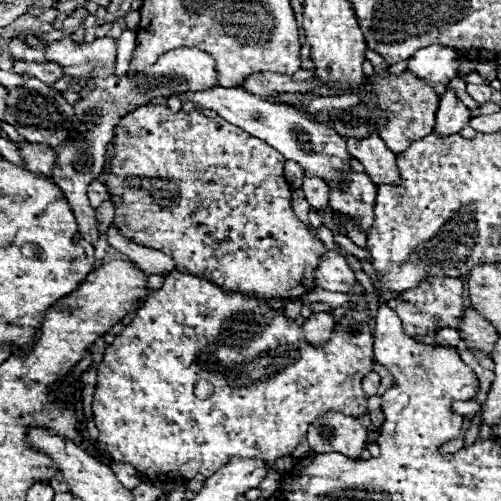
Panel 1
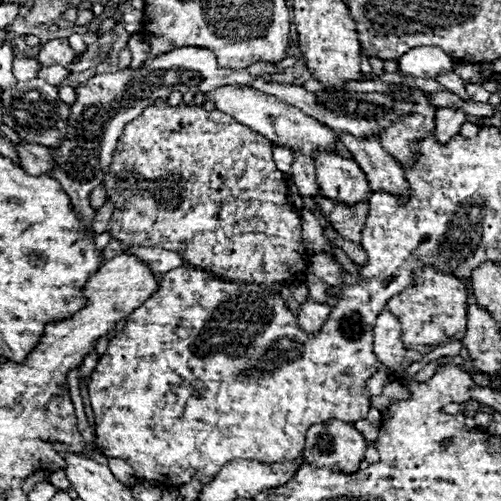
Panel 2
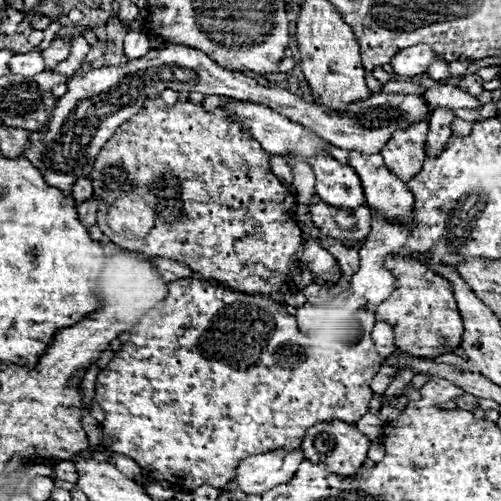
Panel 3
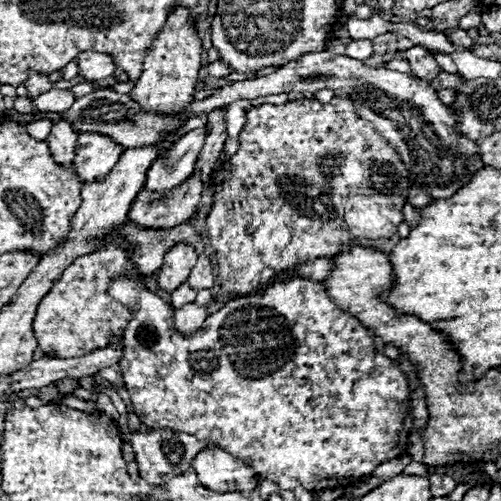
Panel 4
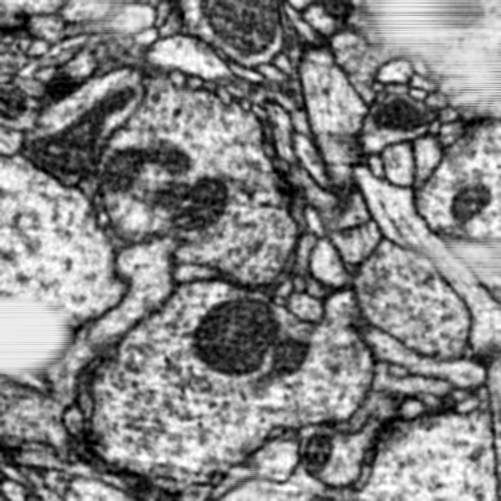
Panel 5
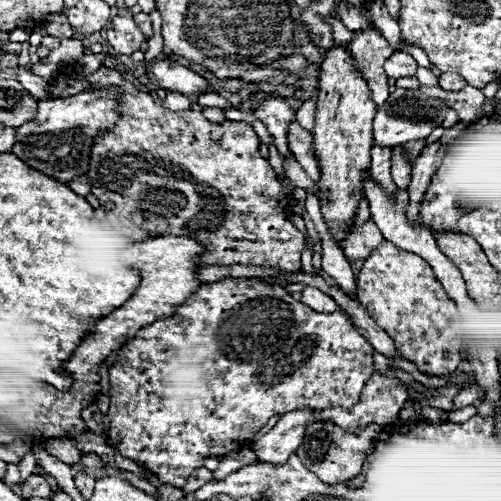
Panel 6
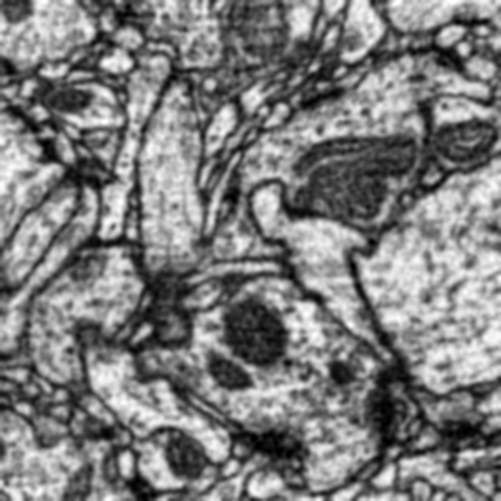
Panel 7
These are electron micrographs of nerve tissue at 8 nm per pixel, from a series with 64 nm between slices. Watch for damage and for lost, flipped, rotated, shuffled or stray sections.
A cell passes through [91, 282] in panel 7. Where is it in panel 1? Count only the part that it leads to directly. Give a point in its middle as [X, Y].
[436, 304]

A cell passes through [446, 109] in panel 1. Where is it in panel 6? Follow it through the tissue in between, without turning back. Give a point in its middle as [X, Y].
[423, 169]

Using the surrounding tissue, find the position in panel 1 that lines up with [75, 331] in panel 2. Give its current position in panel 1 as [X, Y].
[80, 331]

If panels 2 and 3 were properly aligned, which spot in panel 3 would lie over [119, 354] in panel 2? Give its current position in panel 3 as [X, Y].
[127, 357]

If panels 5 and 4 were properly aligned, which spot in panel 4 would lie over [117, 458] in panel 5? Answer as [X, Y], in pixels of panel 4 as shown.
[373, 460]

